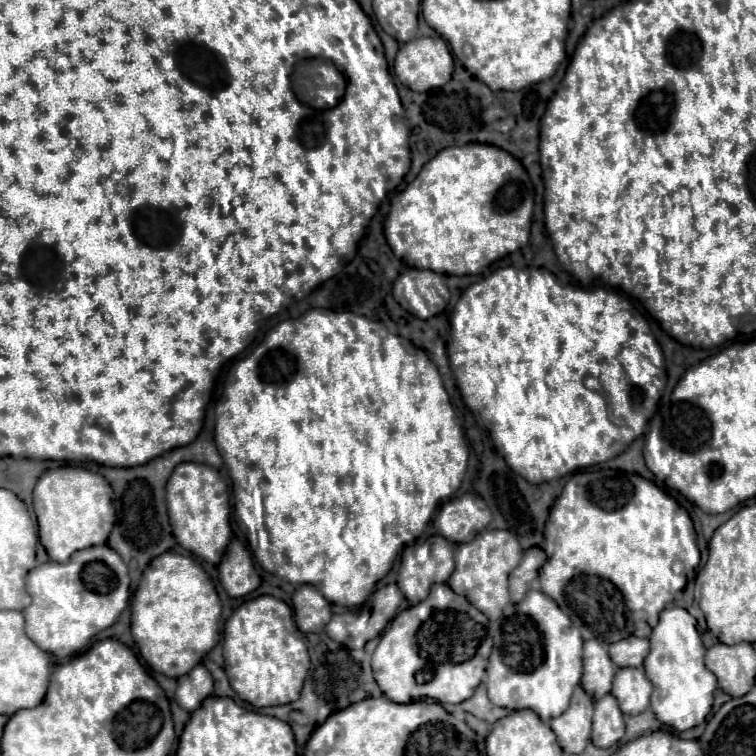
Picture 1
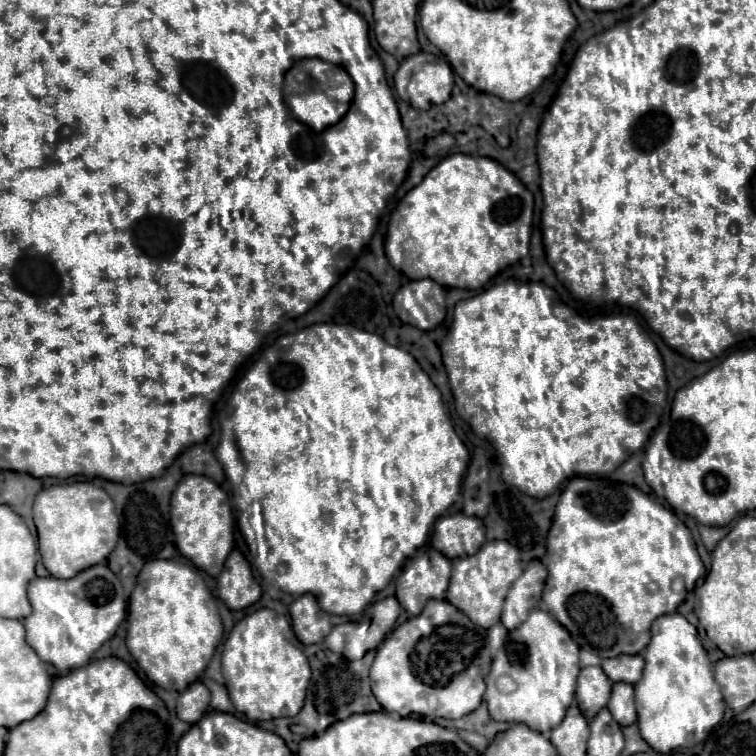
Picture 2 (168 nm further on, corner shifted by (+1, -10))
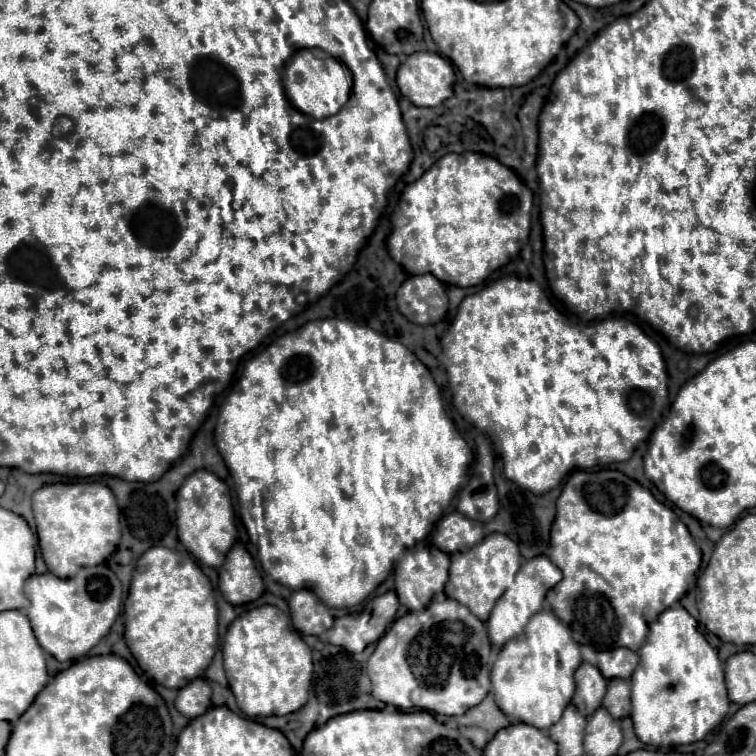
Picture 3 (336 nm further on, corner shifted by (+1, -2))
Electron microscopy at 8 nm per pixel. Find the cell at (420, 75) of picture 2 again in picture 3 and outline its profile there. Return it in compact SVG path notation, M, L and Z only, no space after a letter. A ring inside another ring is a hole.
M417 52L397 70L397 86L415 106L439 106L453 96L455 72L447 58L435 52Z

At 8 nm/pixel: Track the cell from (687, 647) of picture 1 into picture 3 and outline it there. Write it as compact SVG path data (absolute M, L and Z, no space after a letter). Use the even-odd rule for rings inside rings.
M671 606L659 614L657 620L649 622L647 642L639 650L639 666L631 678L631 720L637 738L643 744L669 748L677 744L691 744L703 740L727 714L729 698L723 680L723 664L717 656L717 650L709 646L705 636L697 628L697 620L683 608Z

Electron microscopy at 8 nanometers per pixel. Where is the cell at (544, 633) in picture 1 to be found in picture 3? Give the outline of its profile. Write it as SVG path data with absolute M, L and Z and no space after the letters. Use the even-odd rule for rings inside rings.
M541 610L533 614L521 636L503 644L497 656L491 670L495 702L503 714L547 730L559 722L565 706L571 702L575 690L573 674L579 664L579 644L571 638L569 626L555 614Z

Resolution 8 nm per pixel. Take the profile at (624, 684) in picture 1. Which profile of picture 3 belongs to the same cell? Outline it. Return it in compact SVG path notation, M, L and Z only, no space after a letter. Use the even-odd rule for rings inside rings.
M621 678L609 680L607 694L603 698L603 706L617 720L629 716L629 710L631 710L631 706L629 706L629 682L621 680Z

